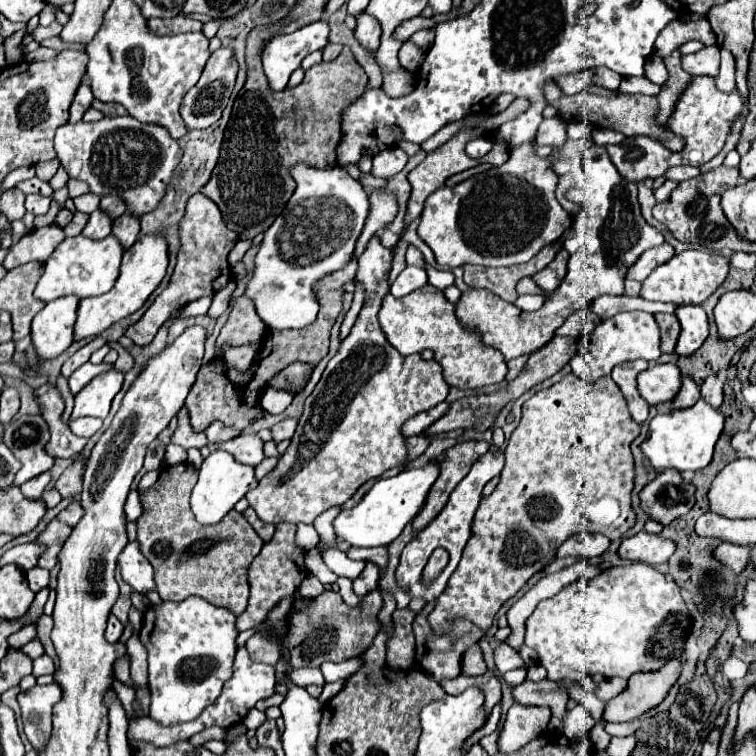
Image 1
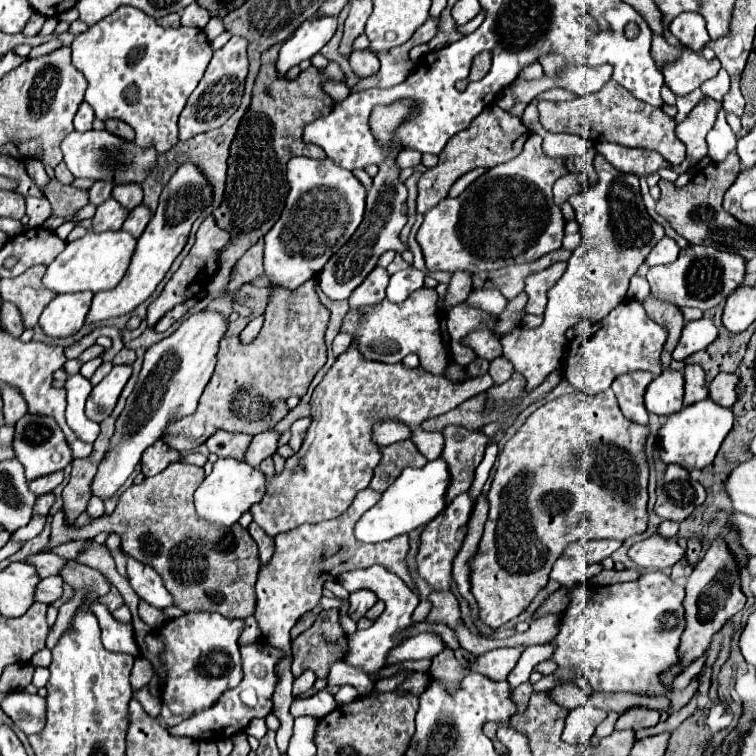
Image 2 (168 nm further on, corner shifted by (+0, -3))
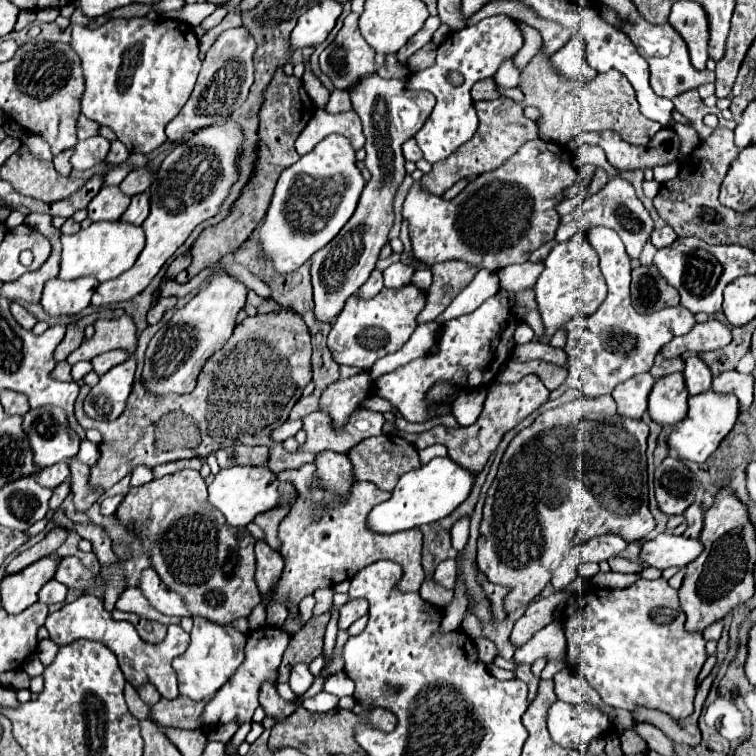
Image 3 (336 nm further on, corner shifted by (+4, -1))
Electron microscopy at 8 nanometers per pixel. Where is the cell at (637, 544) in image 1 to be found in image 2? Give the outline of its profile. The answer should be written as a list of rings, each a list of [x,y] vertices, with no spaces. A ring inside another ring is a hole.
[[[658,534],[642,542],[636,542],[628,550],[628,558],[632,562],[636,562],[640,568],[652,568],[652,570],[672,568],[682,556],[684,556],[684,548],[680,548],[676,540]]]

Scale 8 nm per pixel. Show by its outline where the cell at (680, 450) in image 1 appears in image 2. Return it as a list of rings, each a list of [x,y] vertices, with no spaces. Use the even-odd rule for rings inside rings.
[[[710,398],[700,400],[698,404],[684,406],[680,412],[670,414],[666,424],[658,430],[660,448],[662,448],[660,460],[664,464],[680,464],[686,470],[690,470],[690,468],[702,470],[702,468],[710,466],[722,440],[732,430],[732,422],[734,422],[732,412],[724,406],[718,406]]]

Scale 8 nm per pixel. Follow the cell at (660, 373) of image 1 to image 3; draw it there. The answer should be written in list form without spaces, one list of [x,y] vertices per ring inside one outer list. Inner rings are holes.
[[[668,374],[658,378],[650,398],[648,398],[648,414],[654,422],[662,426],[674,426],[682,422],[688,414],[688,390],[684,386],[682,374]]]

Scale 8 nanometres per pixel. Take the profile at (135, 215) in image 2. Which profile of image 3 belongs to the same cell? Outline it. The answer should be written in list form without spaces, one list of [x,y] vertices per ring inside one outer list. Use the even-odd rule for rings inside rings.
[[[142,192],[142,194],[132,196],[132,202],[130,202],[128,210],[122,214],[122,220],[140,226],[146,220],[148,212],[150,212],[150,196],[146,192]]]

